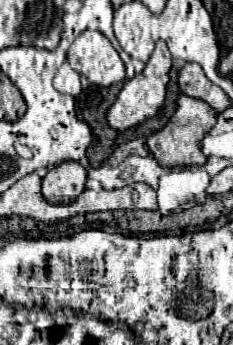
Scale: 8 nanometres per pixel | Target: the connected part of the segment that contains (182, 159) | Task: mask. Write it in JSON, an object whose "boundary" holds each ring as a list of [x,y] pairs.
{"boundary":[[[179,95],[177,99],[177,109],[173,113],[173,117],[169,119],[169,123],[155,131],[153,135],[147,137],[147,147],[151,151],[151,155],[157,159],[157,163],[161,167],[191,167],[191,165],[203,165],[205,163],[205,155],[201,153],[199,141],[203,139],[203,135],[215,125],[215,111],[201,99],[193,99],[187,95]]]}

